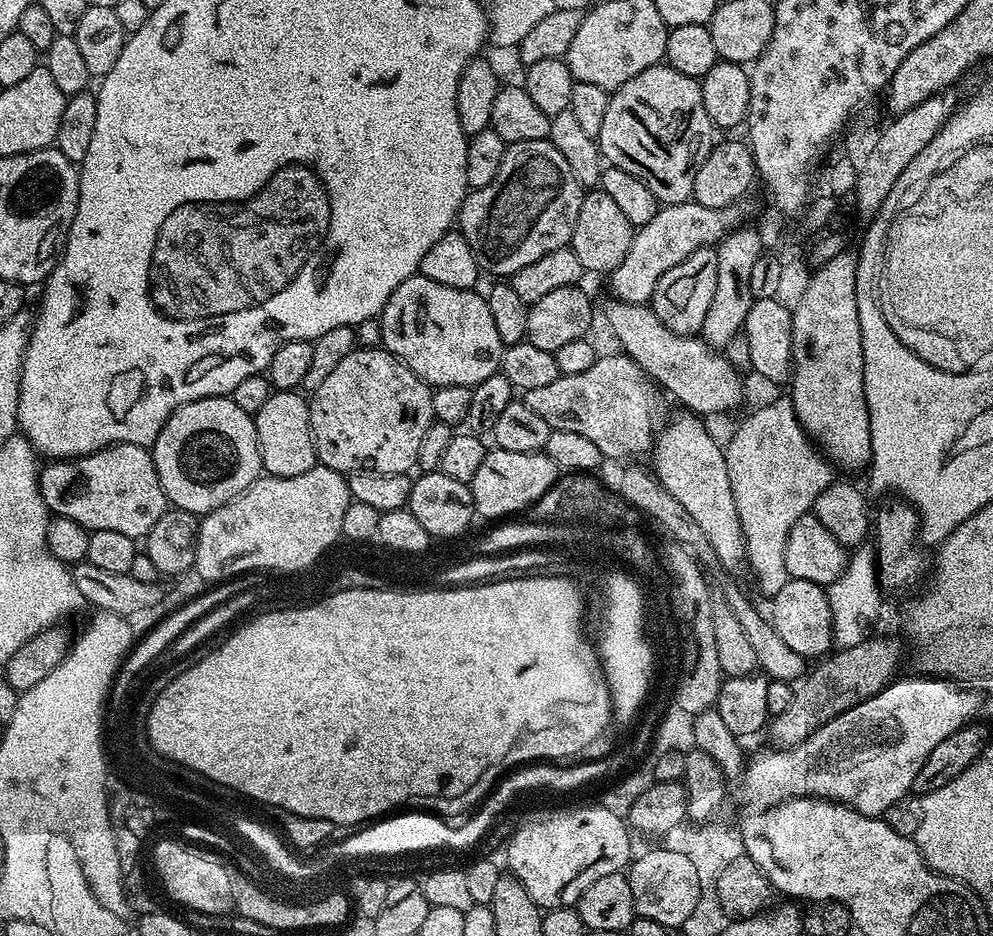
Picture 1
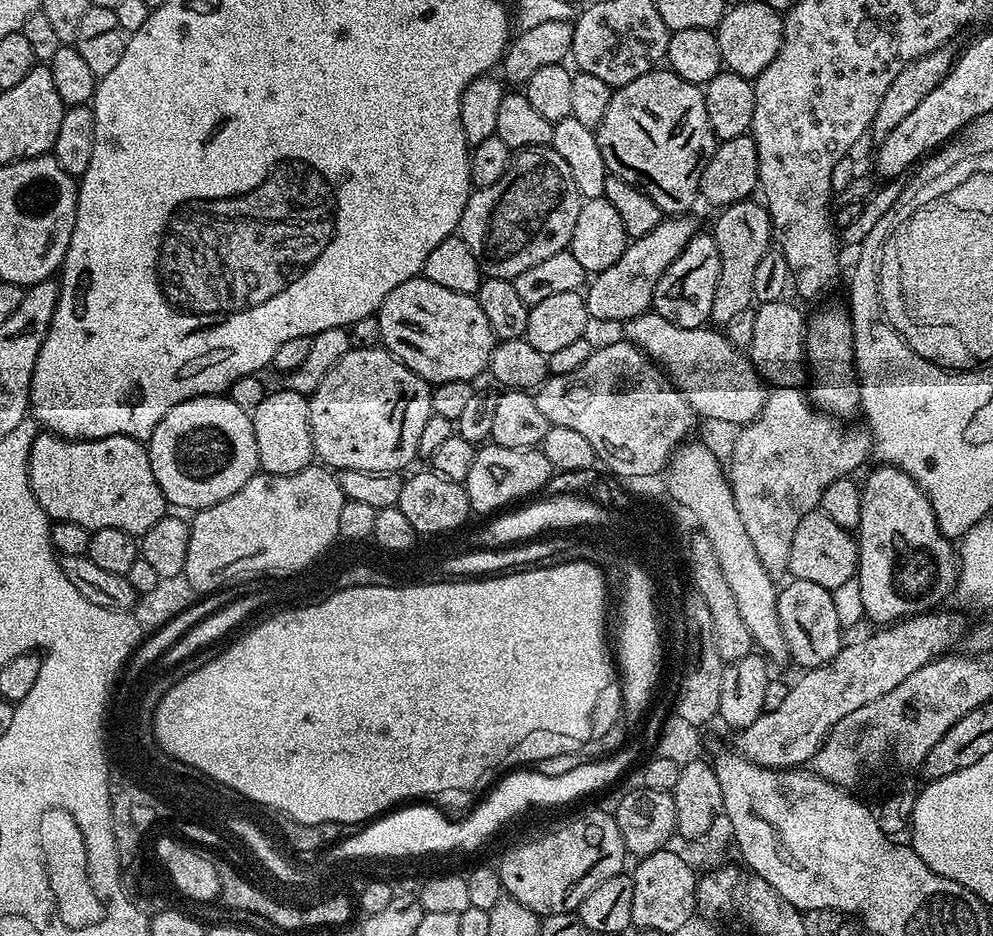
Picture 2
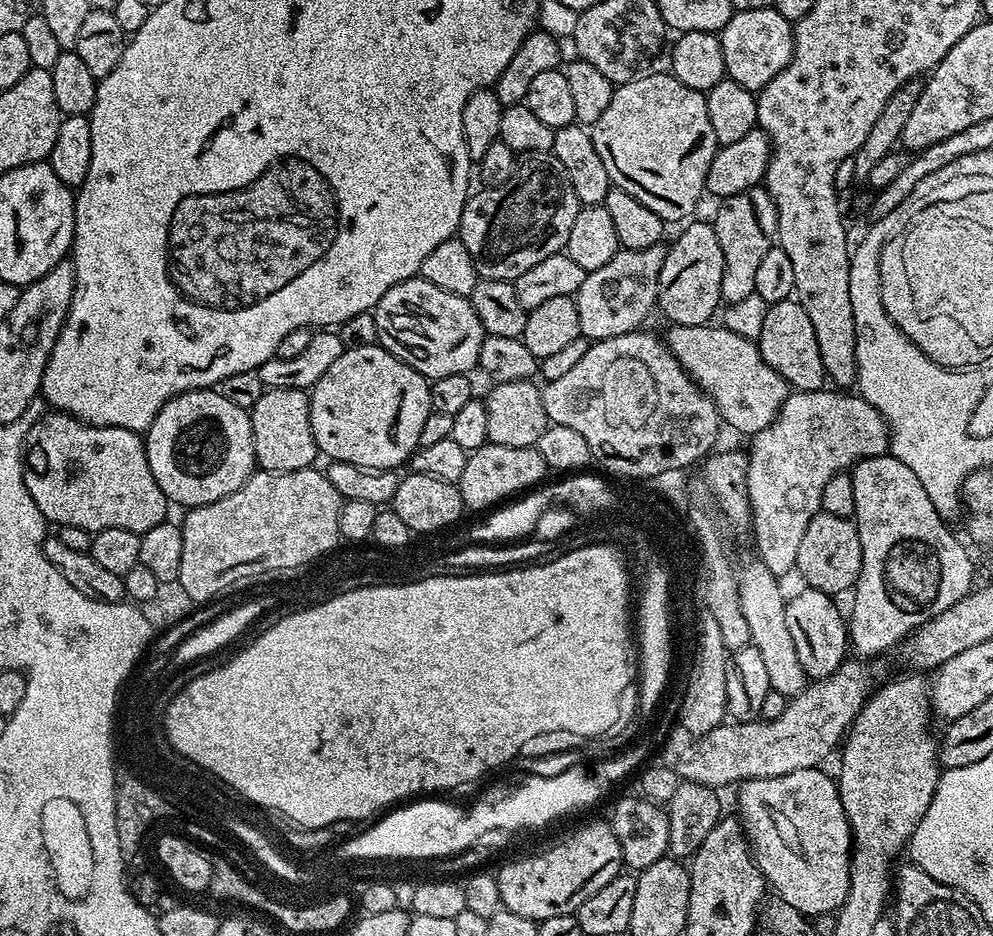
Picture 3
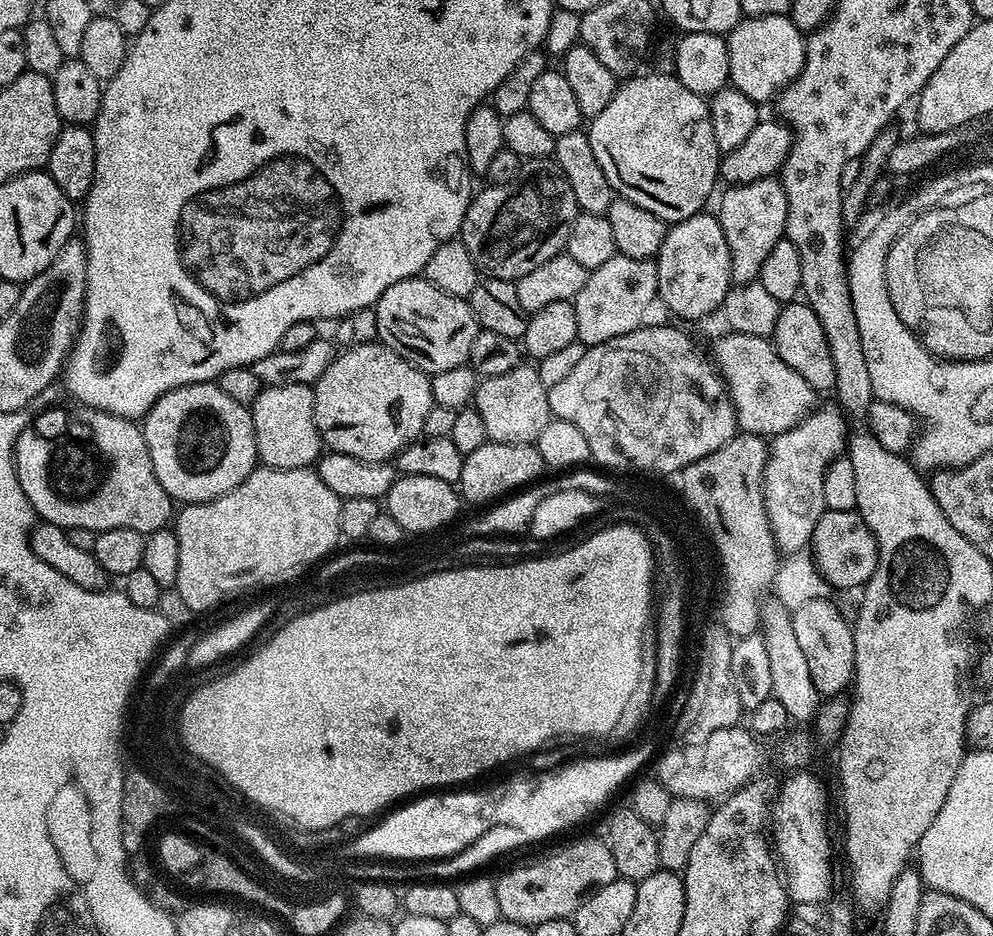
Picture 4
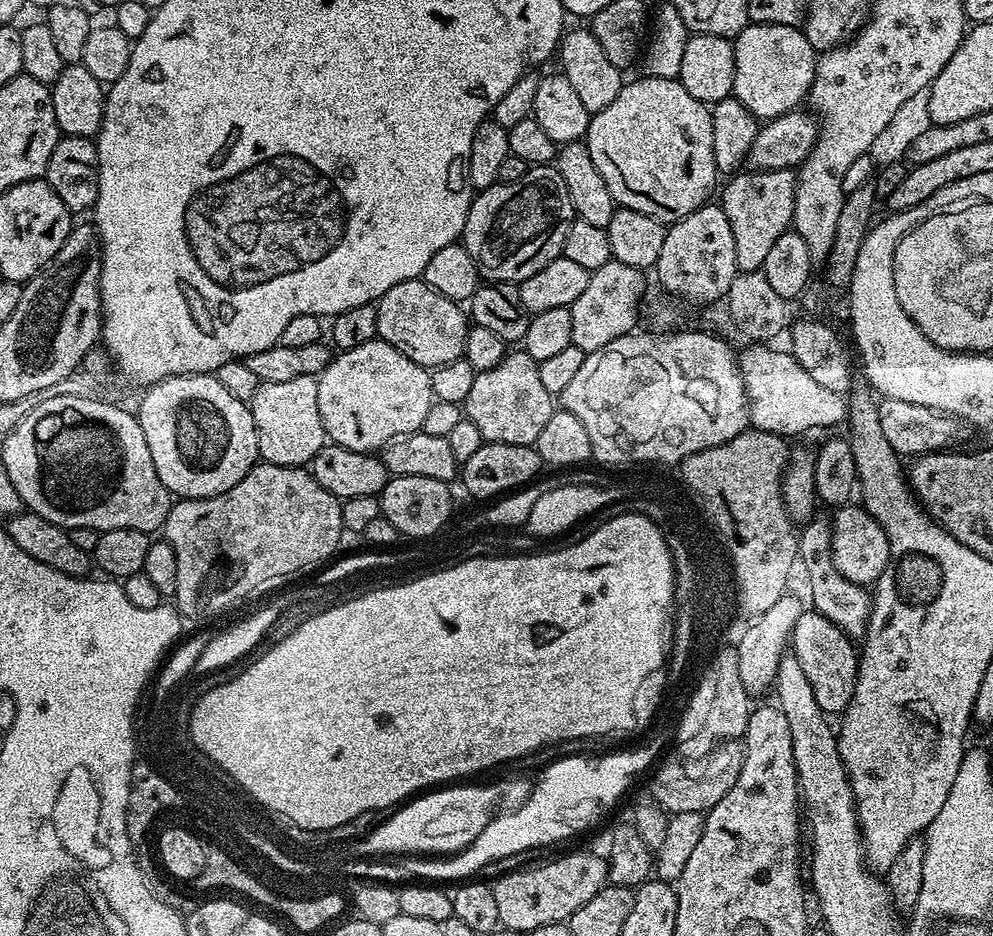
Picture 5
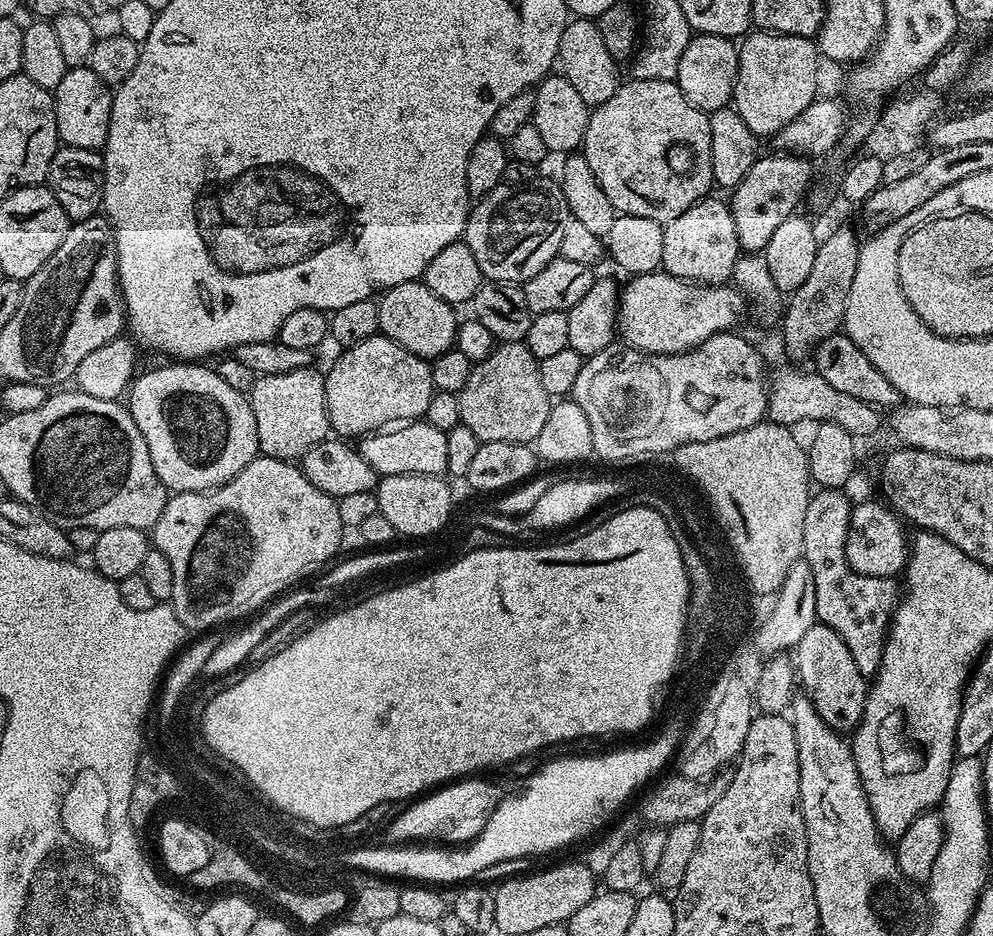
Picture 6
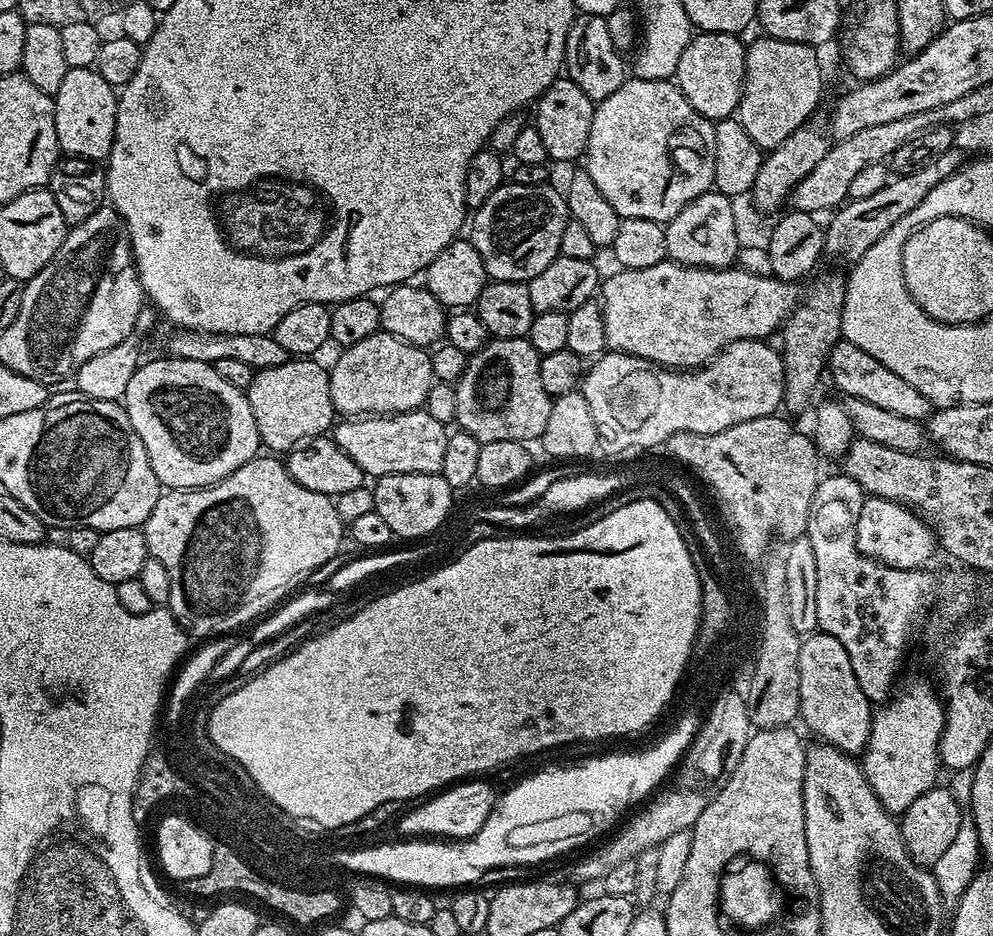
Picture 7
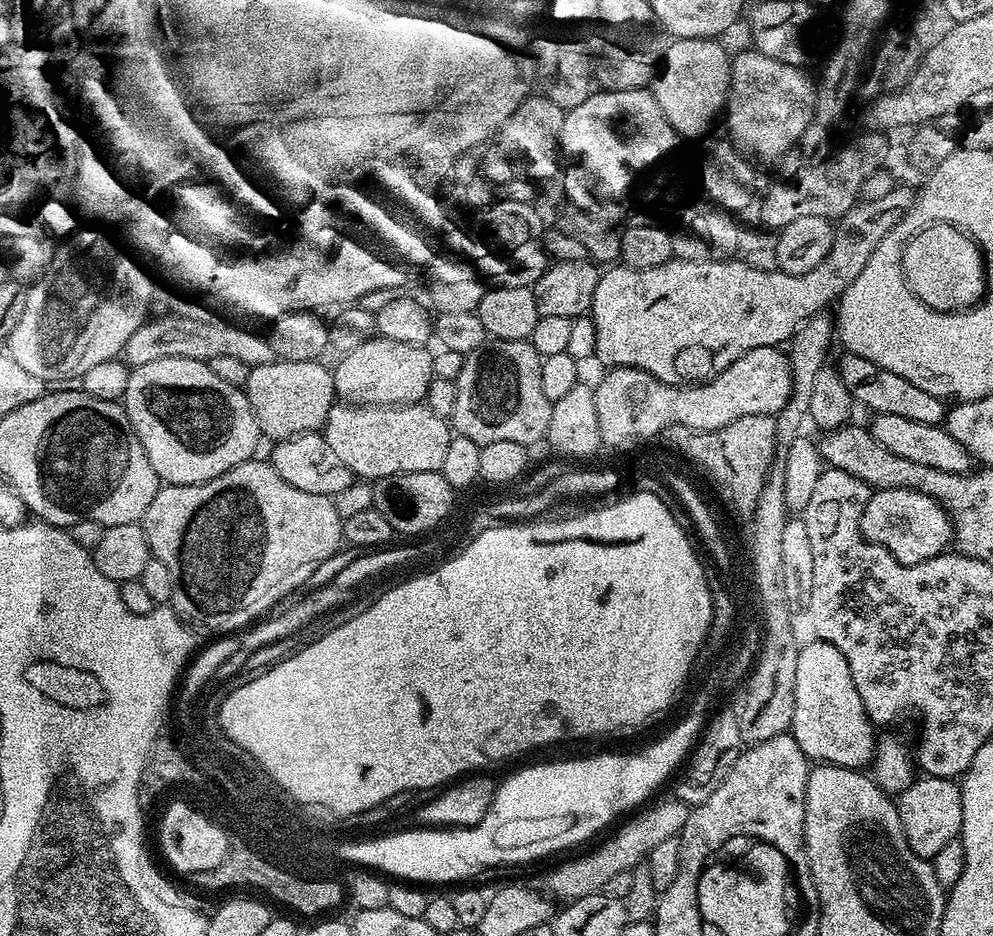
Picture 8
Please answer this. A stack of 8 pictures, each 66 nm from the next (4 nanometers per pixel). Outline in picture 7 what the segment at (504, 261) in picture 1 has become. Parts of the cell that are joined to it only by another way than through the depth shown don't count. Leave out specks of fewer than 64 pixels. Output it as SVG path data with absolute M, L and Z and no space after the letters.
M513 182L501 184L486 202L482 202L480 208L475 209L470 216L470 239L474 250L482 258L482 266L486 266L489 277L492 280L519 280L527 282L534 279L550 262L554 262L560 255L560 243L562 242L562 230L566 230L569 222L568 202L563 191L551 188L547 182L534 185L520 185Z

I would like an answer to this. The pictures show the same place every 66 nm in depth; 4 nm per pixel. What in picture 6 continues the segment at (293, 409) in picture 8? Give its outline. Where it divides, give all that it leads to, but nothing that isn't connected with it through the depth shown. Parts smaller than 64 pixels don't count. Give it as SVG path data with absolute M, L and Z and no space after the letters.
M316 366L290 370L290 374L257 376L250 399L258 430L259 455L296 462L304 457L306 450L329 439L324 378L325 373Z

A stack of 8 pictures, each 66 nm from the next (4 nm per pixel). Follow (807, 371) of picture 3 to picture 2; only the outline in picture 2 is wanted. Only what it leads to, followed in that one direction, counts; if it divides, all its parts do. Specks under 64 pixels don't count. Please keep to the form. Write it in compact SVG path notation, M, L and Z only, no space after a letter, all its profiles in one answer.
M787 299L765 300L754 311L754 338L746 349L760 379L772 388L803 389L810 380L810 369L806 363L804 334L805 313L800 313Z

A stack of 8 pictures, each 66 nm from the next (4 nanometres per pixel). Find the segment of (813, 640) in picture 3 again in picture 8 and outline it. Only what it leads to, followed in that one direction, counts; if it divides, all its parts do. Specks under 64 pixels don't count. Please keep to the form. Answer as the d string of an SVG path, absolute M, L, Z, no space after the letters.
M822 639L810 642L798 654L790 734L812 762L864 770L876 755L878 732L868 717L866 706L862 706L848 660L833 644Z

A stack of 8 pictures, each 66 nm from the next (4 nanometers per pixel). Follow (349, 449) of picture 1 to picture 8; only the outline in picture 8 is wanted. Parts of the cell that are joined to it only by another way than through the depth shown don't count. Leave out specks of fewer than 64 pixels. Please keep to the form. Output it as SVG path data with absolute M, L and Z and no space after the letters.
M379 334L343 353L332 377L337 397L354 404L414 404L423 401L432 381L432 352L419 344L391 340Z

